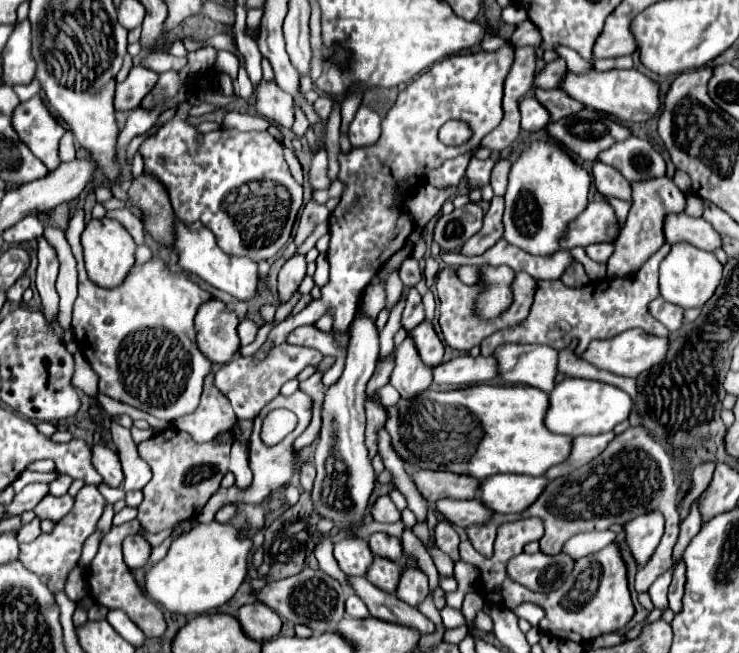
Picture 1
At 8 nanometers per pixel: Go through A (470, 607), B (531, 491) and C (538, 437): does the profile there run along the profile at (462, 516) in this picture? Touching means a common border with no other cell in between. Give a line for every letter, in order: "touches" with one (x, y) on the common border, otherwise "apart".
A: apart
B: touches (485, 504)
C: apart

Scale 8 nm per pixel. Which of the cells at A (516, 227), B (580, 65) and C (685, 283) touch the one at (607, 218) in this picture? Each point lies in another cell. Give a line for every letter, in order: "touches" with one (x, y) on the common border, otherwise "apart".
A: touches (569, 226)
B: apart
C: apart

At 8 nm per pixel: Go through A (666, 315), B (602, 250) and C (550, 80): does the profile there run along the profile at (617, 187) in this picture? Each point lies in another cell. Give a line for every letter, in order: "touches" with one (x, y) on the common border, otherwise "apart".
A: apart
B: apart
C: apart

